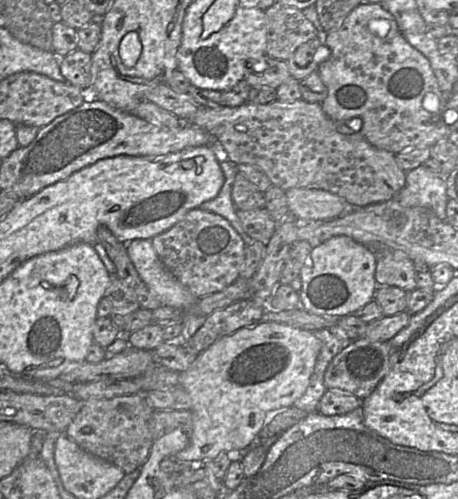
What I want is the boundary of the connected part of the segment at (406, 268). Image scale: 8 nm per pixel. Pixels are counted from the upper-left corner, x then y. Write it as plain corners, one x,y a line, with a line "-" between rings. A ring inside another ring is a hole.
404,252
374,254
377,256
375,281
378,287
395,286
407,292
417,289
413,260

